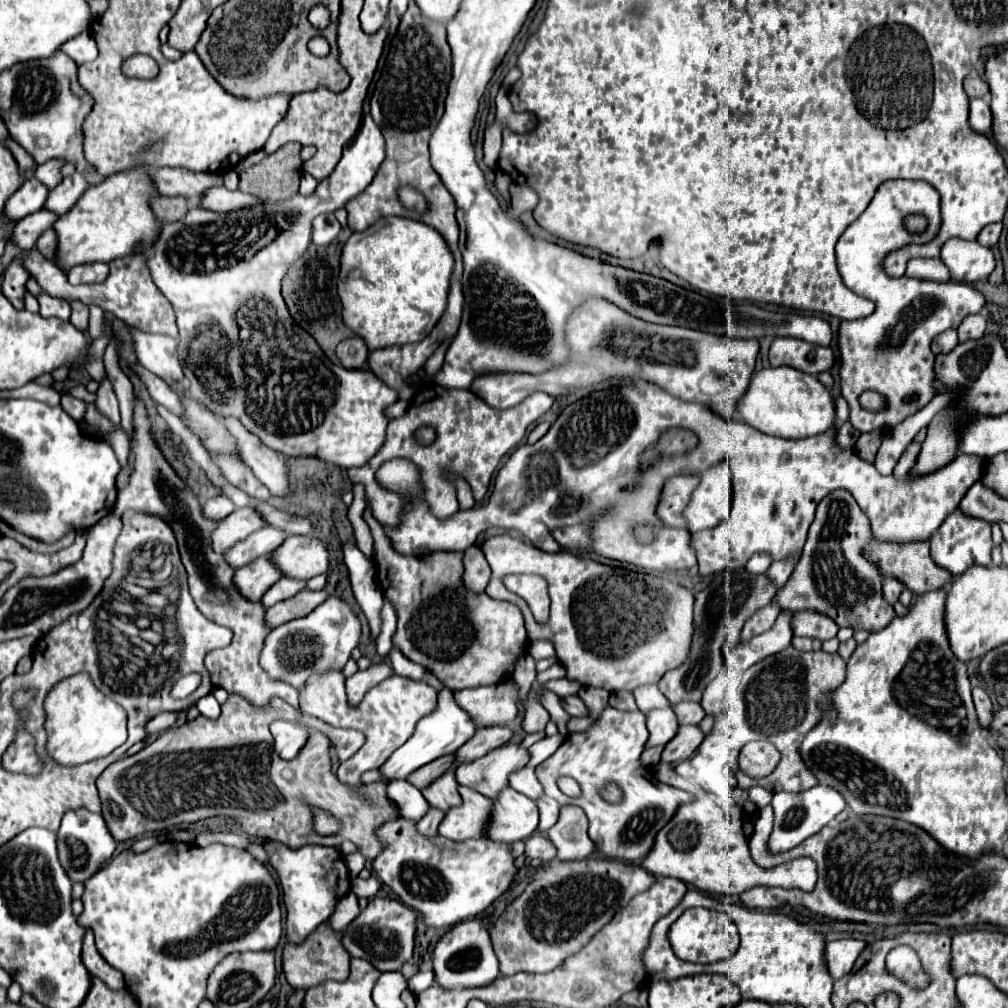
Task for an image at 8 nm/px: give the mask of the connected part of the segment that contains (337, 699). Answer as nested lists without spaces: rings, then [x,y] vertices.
[[[342,669],[316,673],[310,681],[306,681],[302,689],[298,689],[298,695],[300,695],[298,707],[302,713],[318,717],[332,727],[358,729],[360,733],[364,733],[366,743],[350,759],[342,761],[336,771],[336,777],[344,785],[348,785],[350,789],[360,789],[364,785],[362,775],[370,769],[382,767],[388,761],[388,757],[410,739],[418,719],[434,711],[438,691],[428,683],[422,683],[410,677],[392,675],[374,689],[370,689],[358,705],[350,705],[344,683],[346,683],[346,677]]]

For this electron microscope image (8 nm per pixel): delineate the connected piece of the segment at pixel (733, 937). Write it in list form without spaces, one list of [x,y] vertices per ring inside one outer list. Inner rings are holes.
[[[698,907],[698,909],[688,909],[678,917],[678,921],[668,931],[668,941],[674,949],[674,953],[678,957],[682,957],[684,961],[714,963],[714,961],[722,961],[732,955],[732,943],[736,947],[738,931],[726,913]]]

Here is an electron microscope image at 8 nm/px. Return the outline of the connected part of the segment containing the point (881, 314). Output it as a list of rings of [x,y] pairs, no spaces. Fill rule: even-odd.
[[[886,181],[876,191],[870,207],[858,221],[854,221],[854,225],[846,229],[836,244],[836,261],[844,284],[854,293],[876,303],[876,311],[872,315],[854,321],[840,321],[838,329],[840,391],[848,403],[849,421],[854,429],[860,429],[860,433],[872,433],[880,427],[892,429],[934,399],[936,355],[930,349],[934,337],[950,327],[956,329],[964,315],[980,313],[984,307],[984,297],[972,285],[952,281],[920,281],[912,277],[894,279],[880,267],[888,251],[906,243],[926,243],[934,239],[940,225],[938,199],[940,197],[934,193],[934,187],[924,181]],[[904,215],[928,215],[928,229],[922,233],[910,233],[904,225]],[[880,393],[888,397],[888,413],[878,413],[886,409],[886,397]],[[910,393],[918,395],[914,403],[904,401]]]

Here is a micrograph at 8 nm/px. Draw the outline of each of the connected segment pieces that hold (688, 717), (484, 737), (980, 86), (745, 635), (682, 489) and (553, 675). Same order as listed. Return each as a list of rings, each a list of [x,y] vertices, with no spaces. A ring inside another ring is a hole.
[[[682,701],[674,709],[678,713],[680,725],[698,725],[706,717],[702,705],[700,703],[694,703],[694,701]]]
[[[494,725],[494,727],[482,727],[476,731],[476,735],[462,745],[462,749],[458,749],[456,757],[458,761],[466,763],[466,761],[474,761],[482,755],[486,755],[488,751],[508,743],[512,739],[514,731],[508,725]]]
[[[966,77],[964,89],[966,89],[966,93],[968,93],[970,99],[988,95],[988,83],[986,83],[982,77]]]
[[[766,605],[766,607],[762,607],[758,613],[754,613],[746,621],[746,625],[742,629],[742,635],[740,635],[740,641],[748,641],[750,637],[756,637],[756,635],[764,633],[766,629],[770,629],[774,625],[778,613],[780,613],[778,605]]]
[[[674,475],[666,479],[662,501],[658,505],[658,517],[662,517],[668,527],[686,527],[684,507],[688,505],[692,491],[698,487],[698,481],[698,475]]]
[[[556,663],[552,665],[550,669],[538,673],[538,681],[546,681],[546,679],[558,679],[558,677],[566,677],[566,669],[562,663]]]

